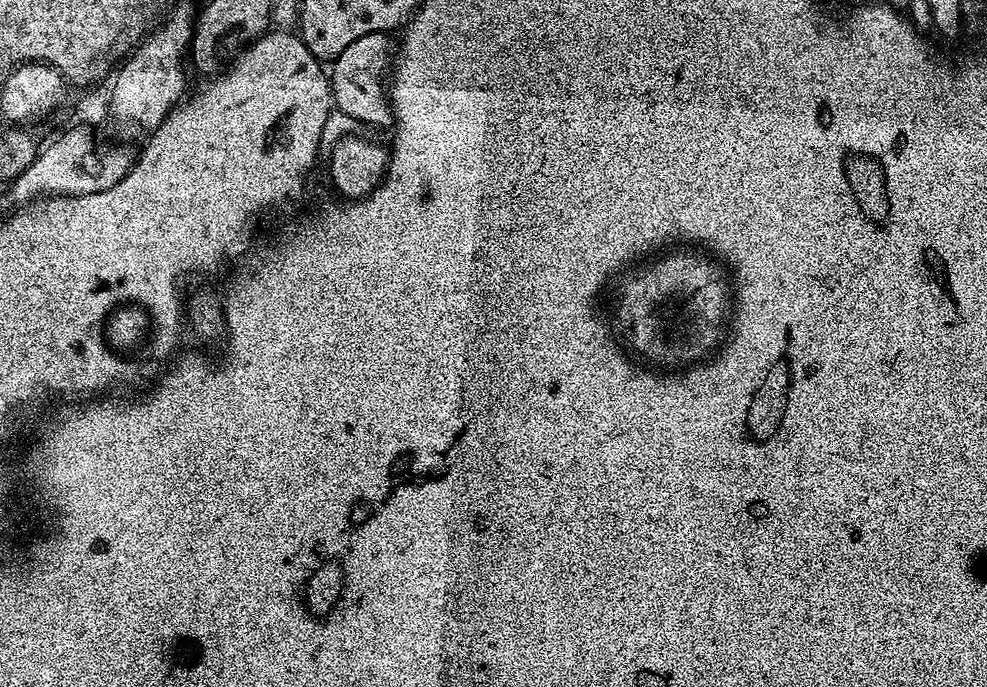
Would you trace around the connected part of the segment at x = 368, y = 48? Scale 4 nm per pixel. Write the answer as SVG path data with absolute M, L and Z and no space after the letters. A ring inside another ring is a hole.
M375 32L352 42L342 54L332 62L330 83L332 85L333 105L360 124L370 122L376 126L391 123L391 107L387 98L386 77L392 62L393 47L387 33Z

